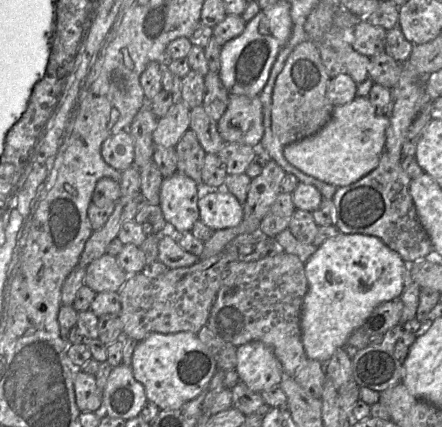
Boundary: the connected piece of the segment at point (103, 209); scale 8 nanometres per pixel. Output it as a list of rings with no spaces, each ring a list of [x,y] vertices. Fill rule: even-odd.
[[[106,177],[97,183],[92,196],[92,203],[88,208],[88,217],[93,230],[103,227],[112,215],[119,199],[119,182]]]

